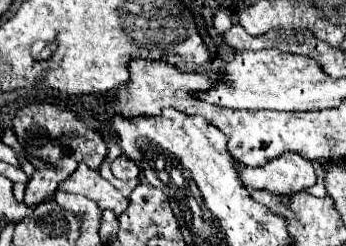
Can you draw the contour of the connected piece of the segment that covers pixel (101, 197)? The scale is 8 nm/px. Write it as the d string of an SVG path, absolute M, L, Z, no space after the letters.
M80 163L78 169L60 183L58 189L66 193L82 193L92 199L102 211L110 209L116 217L128 207L128 199L106 179L102 179L98 171L86 167L84 163Z

